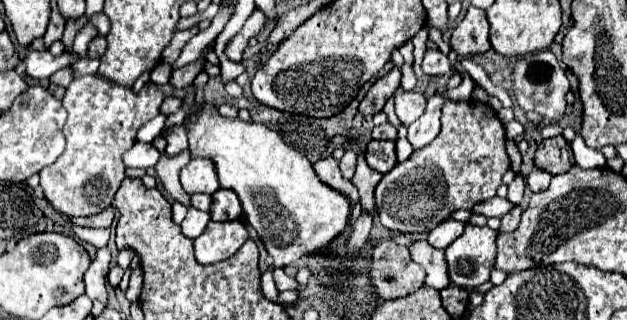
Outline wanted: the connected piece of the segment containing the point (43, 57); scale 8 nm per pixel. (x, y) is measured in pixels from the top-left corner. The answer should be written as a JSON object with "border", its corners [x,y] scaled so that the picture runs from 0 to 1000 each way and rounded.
{"border":[[[77,156],[73,163],[48,163],[38,181],[38,206],[41,206],[41,231],[48,244],[77,244],[83,238],[89,219],[102,213],[110,200],[118,200],[129,188],[128,175],[115,163],[115,169],[100,166],[96,175],[83,175]]]}

